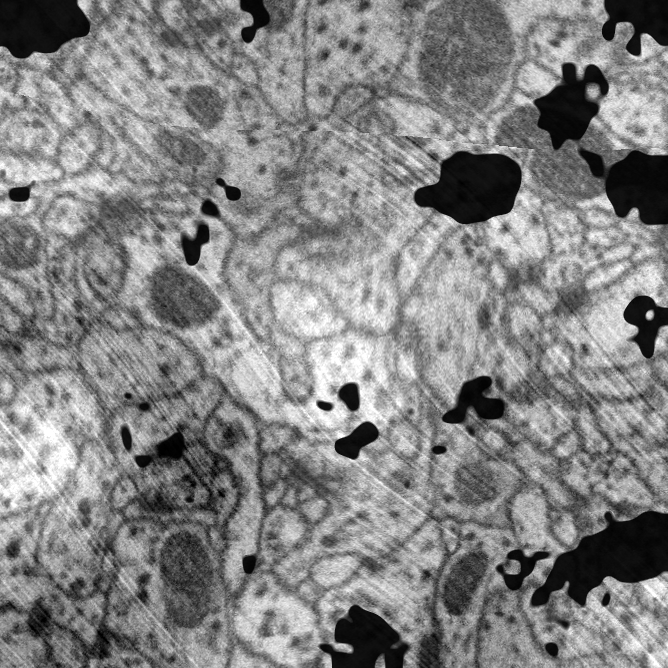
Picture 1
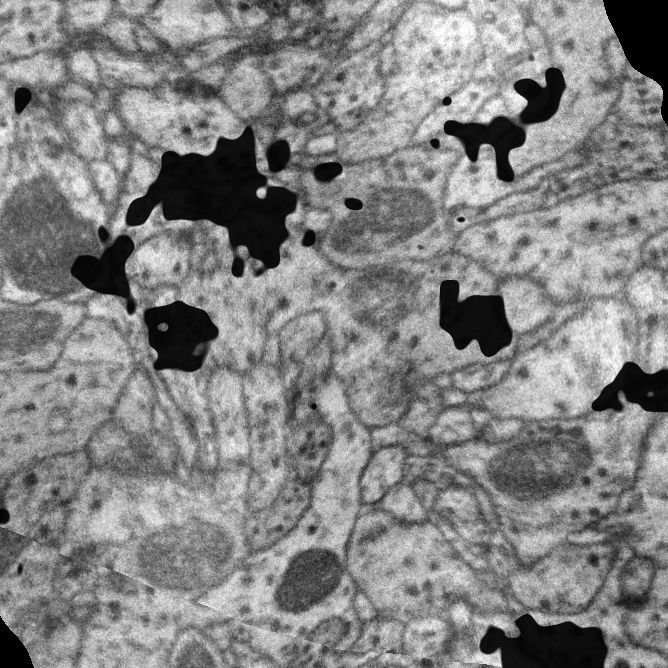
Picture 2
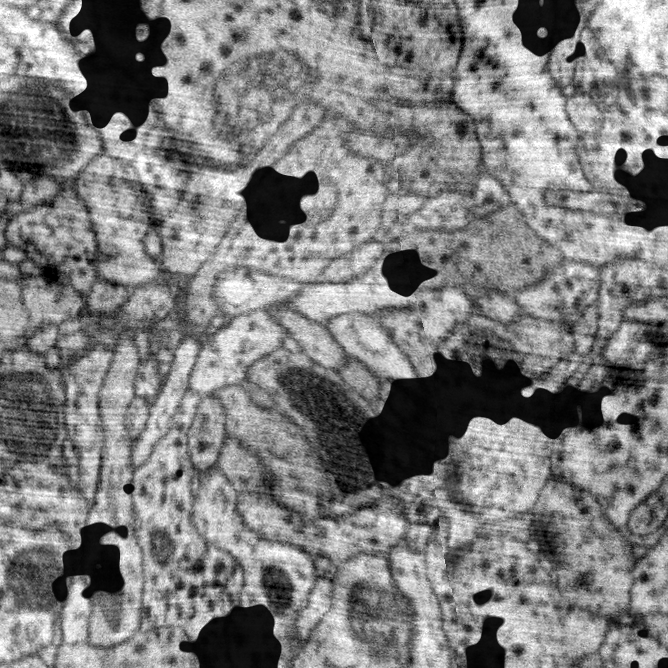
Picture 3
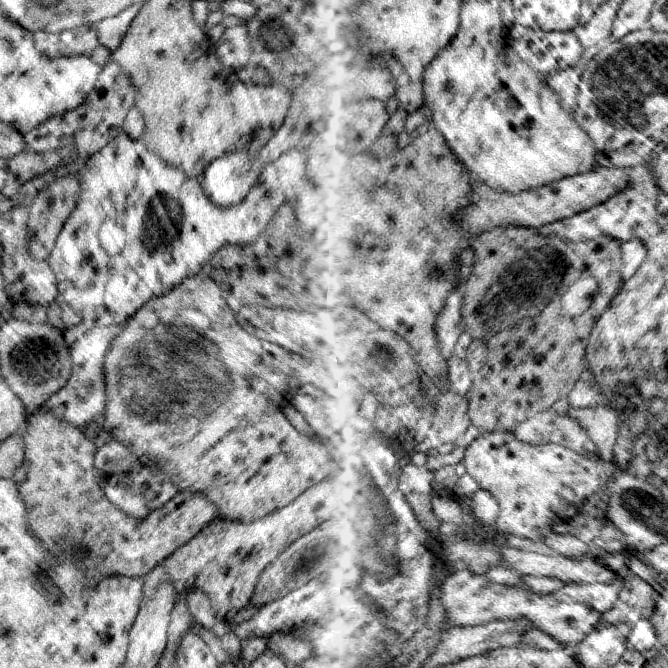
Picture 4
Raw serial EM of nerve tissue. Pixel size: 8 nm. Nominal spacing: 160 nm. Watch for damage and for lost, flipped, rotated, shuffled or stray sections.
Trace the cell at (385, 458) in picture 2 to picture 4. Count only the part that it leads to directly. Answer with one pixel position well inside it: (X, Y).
(236, 179)

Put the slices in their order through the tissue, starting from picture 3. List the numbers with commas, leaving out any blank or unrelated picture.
3, 1, 2, 4

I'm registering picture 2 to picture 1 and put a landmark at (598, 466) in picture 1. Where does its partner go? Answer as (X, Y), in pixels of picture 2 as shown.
(343, 111)

